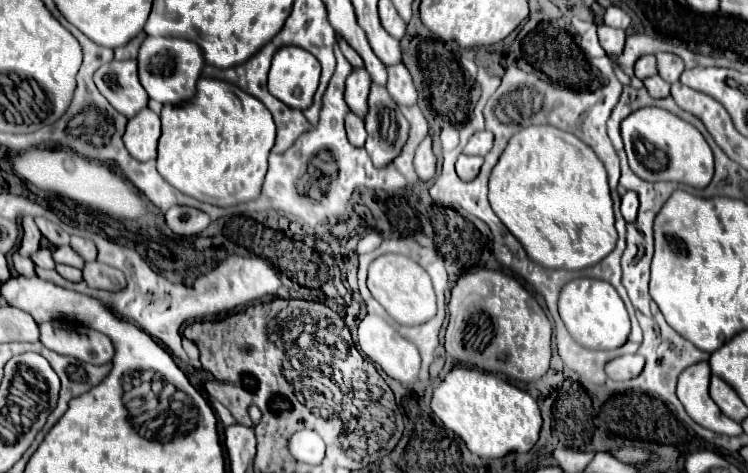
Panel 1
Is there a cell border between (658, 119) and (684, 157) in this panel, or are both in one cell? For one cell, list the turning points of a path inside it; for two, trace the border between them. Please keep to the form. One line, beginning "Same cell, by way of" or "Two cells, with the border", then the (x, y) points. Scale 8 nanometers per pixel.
Same cell, by way of (674, 140)

